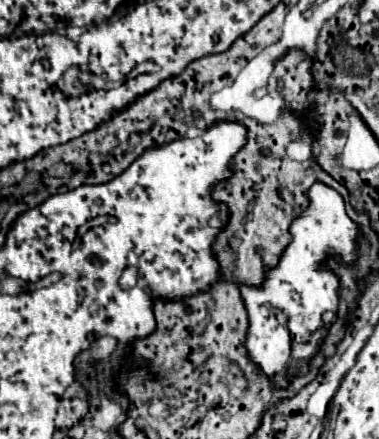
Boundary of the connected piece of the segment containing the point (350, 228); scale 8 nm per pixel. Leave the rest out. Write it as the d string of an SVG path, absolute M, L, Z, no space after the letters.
M322 183L312 185L312 189L308 191L308 197L310 197L308 209L298 219L294 219L292 225L290 225L292 243L284 249L278 267L268 273L262 289L252 289L252 287L244 287L242 289L242 297L244 297L246 309L248 309L248 319L250 319L250 327L248 327L248 335L246 335L248 355L250 355L250 359L254 363L258 363L262 367L262 371L266 375L270 375L274 379L274 383L278 387L286 387L288 385L288 381L284 377L284 371L290 373L290 335L296 341L306 341L306 339L310 339L310 335L313 333L313 338L308 342L292 343L291 357L296 362L295 370L300 373L306 372L308 361L318 352L320 343L328 333L333 314L334 318L336 317L335 312L327 312L327 327L322 327L322 315L326 311L334 311L338 307L338 295L336 295L338 293L338 277L334 273L330 273L330 271L320 271L318 263L324 261L330 253L338 261L344 261L344 263L352 263L356 259L354 241L356 241L358 229L356 229L356 223L352 223L350 217L344 211L344 199L334 189L330 189L330 187L322 185Z

